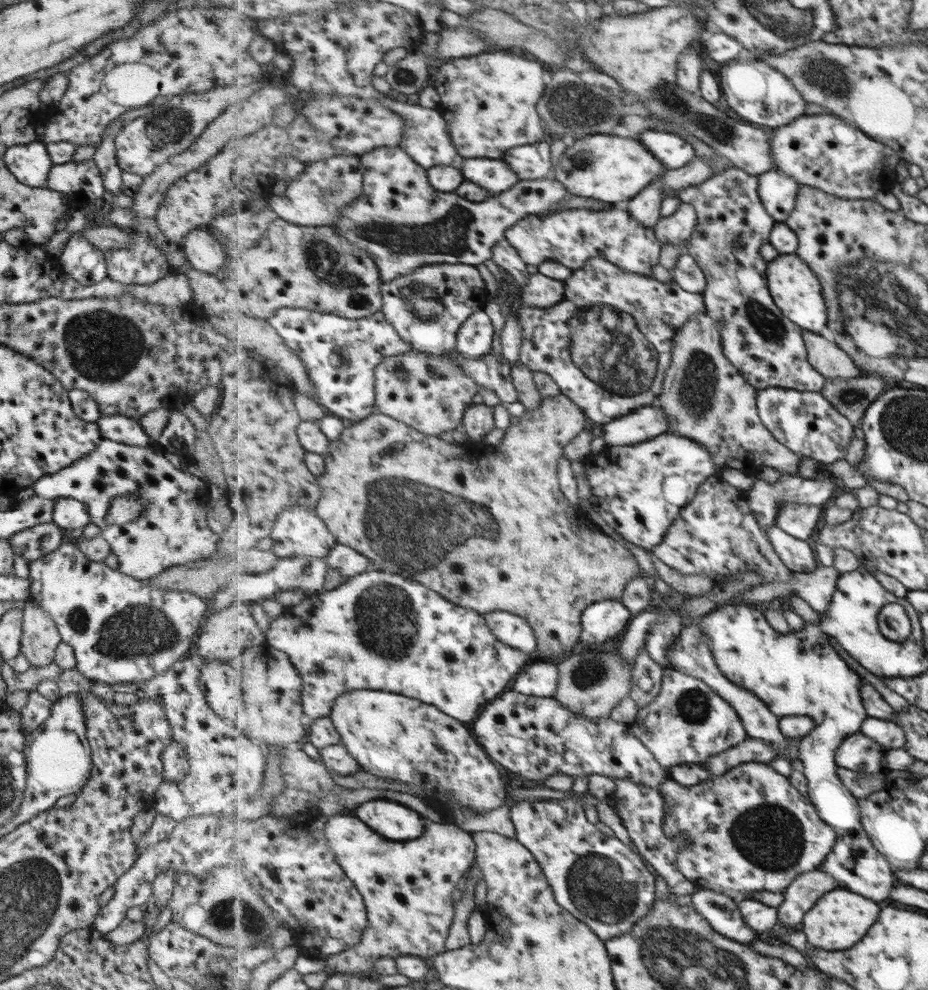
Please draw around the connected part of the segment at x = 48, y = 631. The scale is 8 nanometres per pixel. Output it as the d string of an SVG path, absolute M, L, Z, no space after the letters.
M28 599L22 608L20 652L31 666L45 666L52 662L54 650L61 642L52 618L35 602Z

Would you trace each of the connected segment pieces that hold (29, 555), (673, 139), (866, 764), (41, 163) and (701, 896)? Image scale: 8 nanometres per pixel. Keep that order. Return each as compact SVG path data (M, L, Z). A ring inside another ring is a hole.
M53 521L24 528L8 538L12 554L22 556L26 563L35 560L61 543L63 530Z
M655 128L646 129L643 134L638 133L635 138L649 144L648 149L669 169L678 169L693 162L695 150L693 146L675 134L657 131Z
M859 731L841 743L836 752L836 763L841 768L866 775L878 773L883 769L885 752L887 748Z
M35 140L6 148L4 165L17 182L31 188L45 187L52 162L44 145Z
M698 889L692 894L692 902L697 912L704 916L719 934L745 945L759 938L744 919L740 903L726 894Z

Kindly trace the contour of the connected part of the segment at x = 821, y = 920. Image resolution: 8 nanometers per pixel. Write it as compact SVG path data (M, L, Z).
M839 888L824 894L817 902L815 908L805 916L805 934L809 938L811 947L823 950L847 950L853 948L863 936L869 932L869 928L877 922L881 912L881 906L875 900L867 900L865 896L855 892L847 892L847 889Z

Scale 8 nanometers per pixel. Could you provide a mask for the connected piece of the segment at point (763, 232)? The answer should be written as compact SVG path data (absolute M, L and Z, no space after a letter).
M732 164L709 180L684 188L677 196L682 202L692 204L698 214L698 223L687 244L687 252L695 258L705 273L707 286L702 295L709 316L720 325L725 356L758 391L779 387L821 393L828 379L809 363L805 331L784 316L768 287L769 262L761 257L759 250L763 244L770 242L770 235L777 221L769 214L760 197L759 177Z

